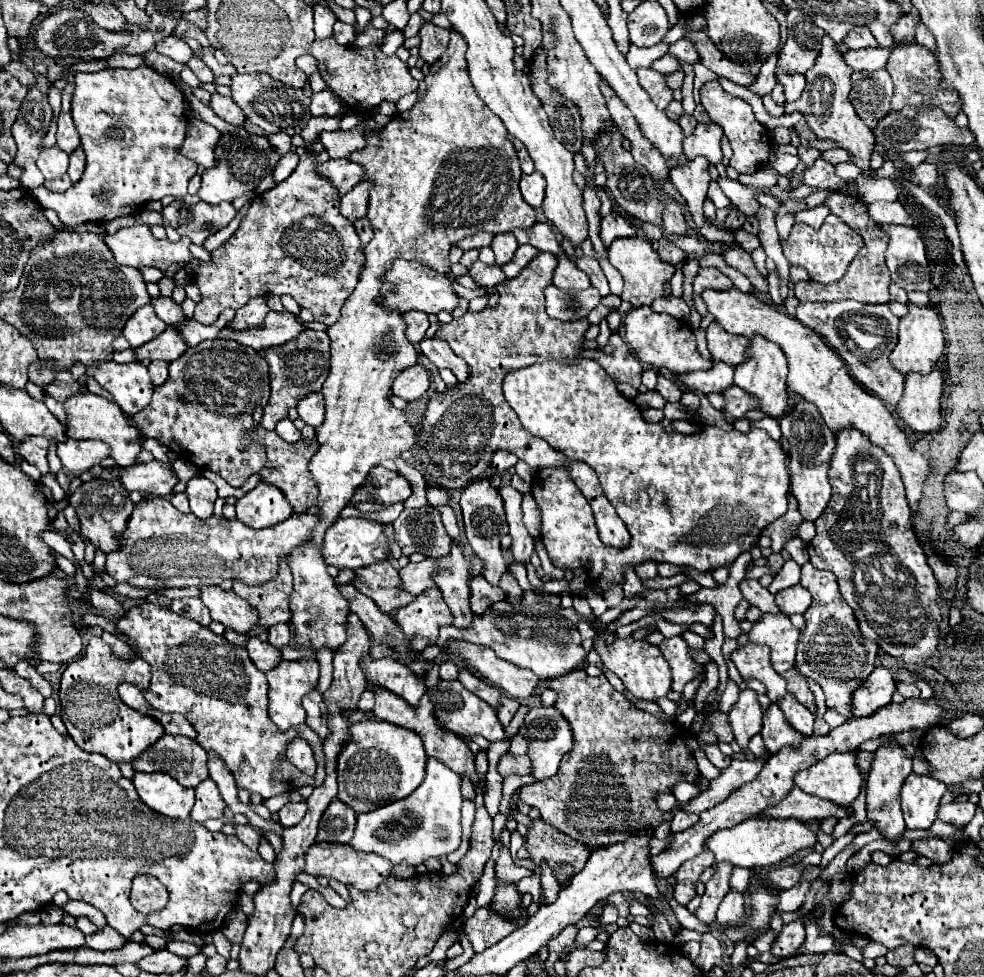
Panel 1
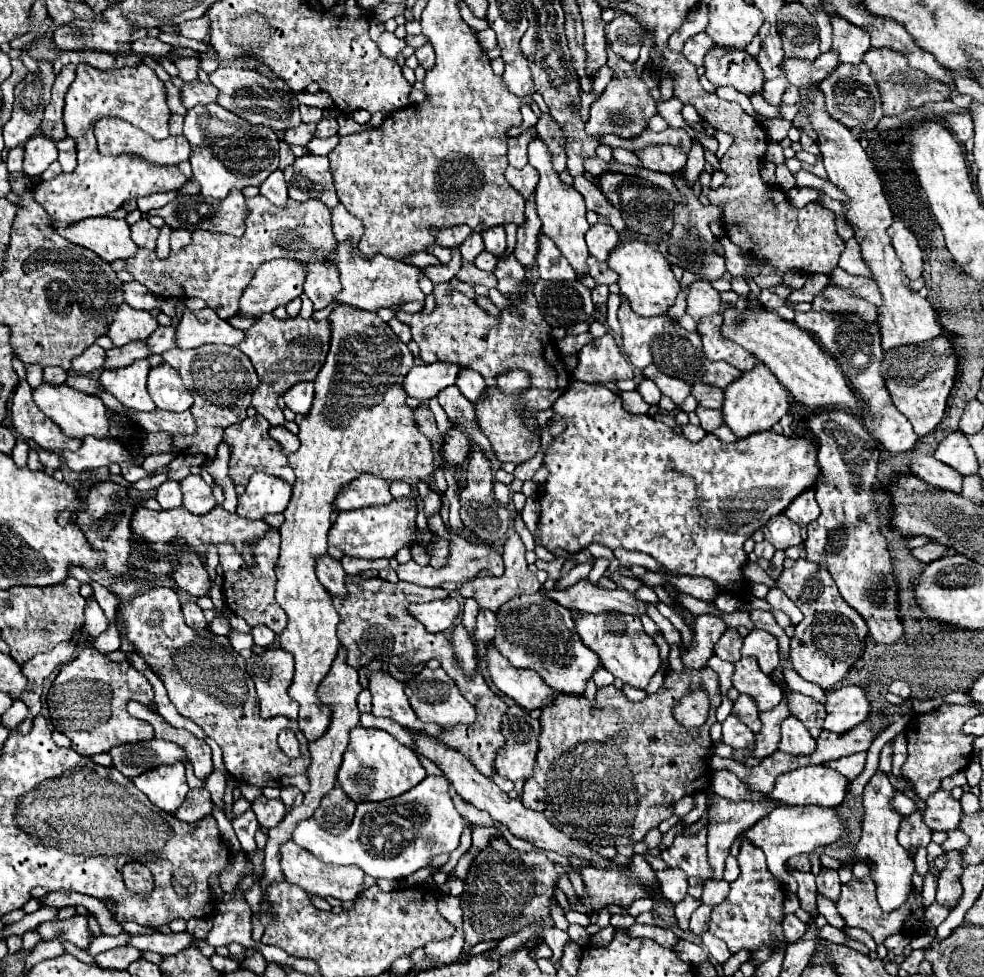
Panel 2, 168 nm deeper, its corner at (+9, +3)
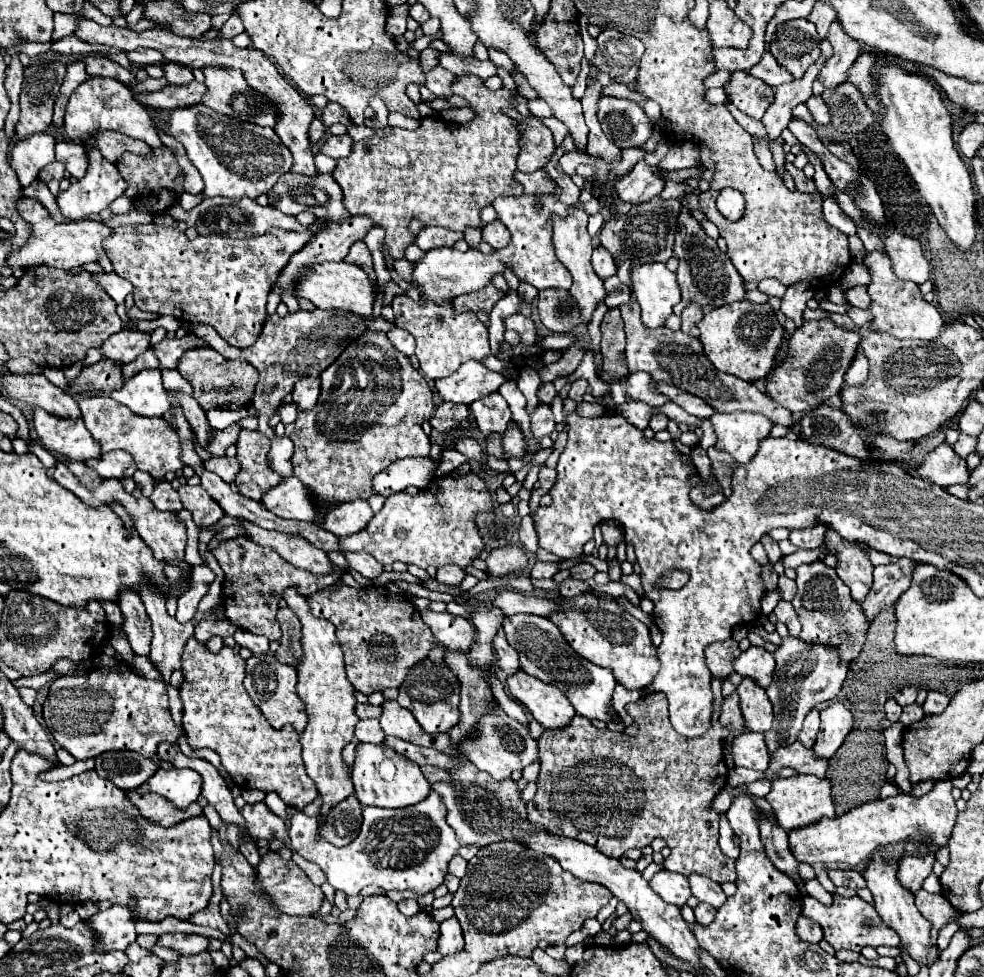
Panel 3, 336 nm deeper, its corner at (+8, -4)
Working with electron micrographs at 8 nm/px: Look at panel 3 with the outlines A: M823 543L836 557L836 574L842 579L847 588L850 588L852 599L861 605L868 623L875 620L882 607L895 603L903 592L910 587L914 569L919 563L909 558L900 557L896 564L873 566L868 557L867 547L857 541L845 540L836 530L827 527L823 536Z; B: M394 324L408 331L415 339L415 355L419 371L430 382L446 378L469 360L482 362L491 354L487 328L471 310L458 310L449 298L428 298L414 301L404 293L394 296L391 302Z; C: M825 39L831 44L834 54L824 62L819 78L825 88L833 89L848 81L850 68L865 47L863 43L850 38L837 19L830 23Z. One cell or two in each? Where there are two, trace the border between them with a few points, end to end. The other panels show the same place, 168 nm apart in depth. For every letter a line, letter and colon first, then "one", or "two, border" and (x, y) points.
A: two, border (874, 566), (871, 588), (861, 604)
B: one
C: one

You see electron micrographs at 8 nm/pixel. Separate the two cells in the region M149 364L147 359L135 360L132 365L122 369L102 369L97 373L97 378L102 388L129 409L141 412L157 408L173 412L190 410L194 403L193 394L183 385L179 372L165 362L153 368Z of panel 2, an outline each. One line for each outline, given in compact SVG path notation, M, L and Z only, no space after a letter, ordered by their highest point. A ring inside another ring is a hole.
M147 359L135 360L122 369L102 369L97 378L102 388L125 407L141 412L153 411L158 407L147 390L147 379L152 369L149 364Z
M163 362L150 370L147 390L159 409L182 412L190 410L194 403L193 394L183 384L179 372Z

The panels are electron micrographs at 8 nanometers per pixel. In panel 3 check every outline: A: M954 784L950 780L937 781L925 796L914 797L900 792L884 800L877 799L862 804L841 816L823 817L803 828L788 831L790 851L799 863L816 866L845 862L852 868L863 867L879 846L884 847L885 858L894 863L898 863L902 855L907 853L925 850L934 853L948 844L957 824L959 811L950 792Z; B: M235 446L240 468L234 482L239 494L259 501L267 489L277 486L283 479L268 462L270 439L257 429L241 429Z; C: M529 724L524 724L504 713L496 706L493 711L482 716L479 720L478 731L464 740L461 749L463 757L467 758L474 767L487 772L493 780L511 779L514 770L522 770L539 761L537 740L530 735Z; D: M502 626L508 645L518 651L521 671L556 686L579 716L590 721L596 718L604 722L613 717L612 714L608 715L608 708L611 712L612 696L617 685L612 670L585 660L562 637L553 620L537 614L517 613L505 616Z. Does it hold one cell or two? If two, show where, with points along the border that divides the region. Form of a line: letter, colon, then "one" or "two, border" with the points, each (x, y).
A: one
B: one
C: one
D: one

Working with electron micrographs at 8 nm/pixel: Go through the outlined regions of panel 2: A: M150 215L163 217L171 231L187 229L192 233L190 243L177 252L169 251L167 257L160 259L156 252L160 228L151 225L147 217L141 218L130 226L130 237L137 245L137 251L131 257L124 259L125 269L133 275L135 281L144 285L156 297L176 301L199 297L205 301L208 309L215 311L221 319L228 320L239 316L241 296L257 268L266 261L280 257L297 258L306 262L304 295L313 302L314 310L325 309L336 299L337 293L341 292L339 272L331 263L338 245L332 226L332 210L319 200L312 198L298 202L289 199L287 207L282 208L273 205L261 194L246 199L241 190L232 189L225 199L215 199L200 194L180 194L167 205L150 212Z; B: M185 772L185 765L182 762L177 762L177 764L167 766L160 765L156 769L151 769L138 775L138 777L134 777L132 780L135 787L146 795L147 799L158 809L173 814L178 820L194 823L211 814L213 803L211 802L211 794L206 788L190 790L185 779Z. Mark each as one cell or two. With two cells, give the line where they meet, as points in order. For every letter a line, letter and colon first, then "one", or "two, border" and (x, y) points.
A: two, border (246, 199), (248, 212), (244, 233), (240, 236), (204, 229), (197, 229), (192, 234)
B: two, border (189, 789), (182, 801), (173, 813)

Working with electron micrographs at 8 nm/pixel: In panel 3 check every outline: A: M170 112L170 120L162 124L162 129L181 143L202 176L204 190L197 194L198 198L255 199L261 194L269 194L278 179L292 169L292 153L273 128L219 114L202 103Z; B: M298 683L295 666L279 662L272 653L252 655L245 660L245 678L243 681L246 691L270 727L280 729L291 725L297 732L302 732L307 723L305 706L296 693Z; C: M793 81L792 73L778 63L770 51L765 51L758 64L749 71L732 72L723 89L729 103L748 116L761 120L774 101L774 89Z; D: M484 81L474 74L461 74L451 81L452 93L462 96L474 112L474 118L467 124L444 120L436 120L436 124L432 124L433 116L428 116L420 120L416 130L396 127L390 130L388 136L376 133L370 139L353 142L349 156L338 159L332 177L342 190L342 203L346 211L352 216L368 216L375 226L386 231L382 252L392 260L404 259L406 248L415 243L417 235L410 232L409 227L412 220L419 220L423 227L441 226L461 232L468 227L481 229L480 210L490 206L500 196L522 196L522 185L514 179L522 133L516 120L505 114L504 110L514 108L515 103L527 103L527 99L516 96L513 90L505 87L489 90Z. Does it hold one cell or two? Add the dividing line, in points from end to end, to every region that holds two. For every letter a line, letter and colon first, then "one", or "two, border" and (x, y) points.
A: one
B: one
C: two, border (748, 72), (767, 83), (773, 89)
D: one

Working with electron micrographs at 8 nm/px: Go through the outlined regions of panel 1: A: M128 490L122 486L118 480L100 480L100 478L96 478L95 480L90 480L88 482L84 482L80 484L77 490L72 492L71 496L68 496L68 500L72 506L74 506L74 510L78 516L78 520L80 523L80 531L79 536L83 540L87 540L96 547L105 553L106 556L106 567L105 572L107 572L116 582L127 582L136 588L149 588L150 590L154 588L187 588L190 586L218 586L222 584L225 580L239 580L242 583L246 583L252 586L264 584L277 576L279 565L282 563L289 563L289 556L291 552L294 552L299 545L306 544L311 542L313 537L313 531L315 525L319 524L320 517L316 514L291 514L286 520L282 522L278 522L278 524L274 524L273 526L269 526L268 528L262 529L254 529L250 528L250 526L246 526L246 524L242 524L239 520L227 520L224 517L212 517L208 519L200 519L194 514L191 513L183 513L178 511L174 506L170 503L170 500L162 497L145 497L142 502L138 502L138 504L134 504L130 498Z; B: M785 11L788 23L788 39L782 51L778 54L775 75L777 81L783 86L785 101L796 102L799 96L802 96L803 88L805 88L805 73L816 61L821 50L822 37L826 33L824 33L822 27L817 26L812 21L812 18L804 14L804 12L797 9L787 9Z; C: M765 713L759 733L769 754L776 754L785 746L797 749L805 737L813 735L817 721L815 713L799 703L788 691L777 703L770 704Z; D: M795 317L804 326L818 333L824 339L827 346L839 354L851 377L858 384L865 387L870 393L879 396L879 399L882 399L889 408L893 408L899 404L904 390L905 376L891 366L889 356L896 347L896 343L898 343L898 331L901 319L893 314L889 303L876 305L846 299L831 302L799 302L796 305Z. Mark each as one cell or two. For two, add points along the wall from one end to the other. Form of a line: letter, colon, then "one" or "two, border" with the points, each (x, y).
A: two, border (135, 504), (120, 534), (119, 546), (105, 554)
B: two, border (777, 69), (784, 68), (788, 71), (797, 71), (804, 74)
C: two, border (777, 702), (777, 706), (785, 719), (804, 737)
D: one

